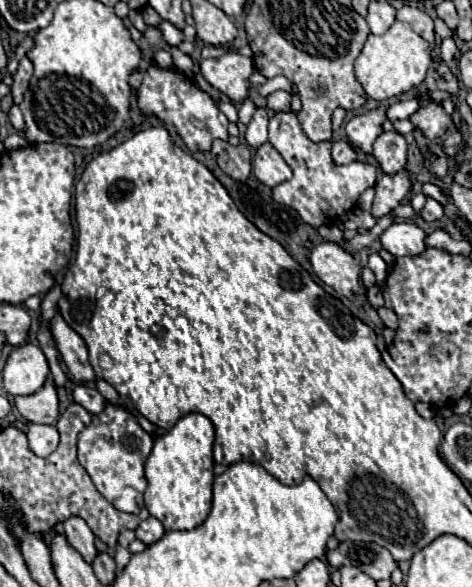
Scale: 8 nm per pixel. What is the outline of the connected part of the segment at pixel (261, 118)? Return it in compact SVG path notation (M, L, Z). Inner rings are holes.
M257 109L253 113L251 123L245 129L245 141L251 147L259 147L263 143L267 143L267 123L269 123L269 115L265 109Z

